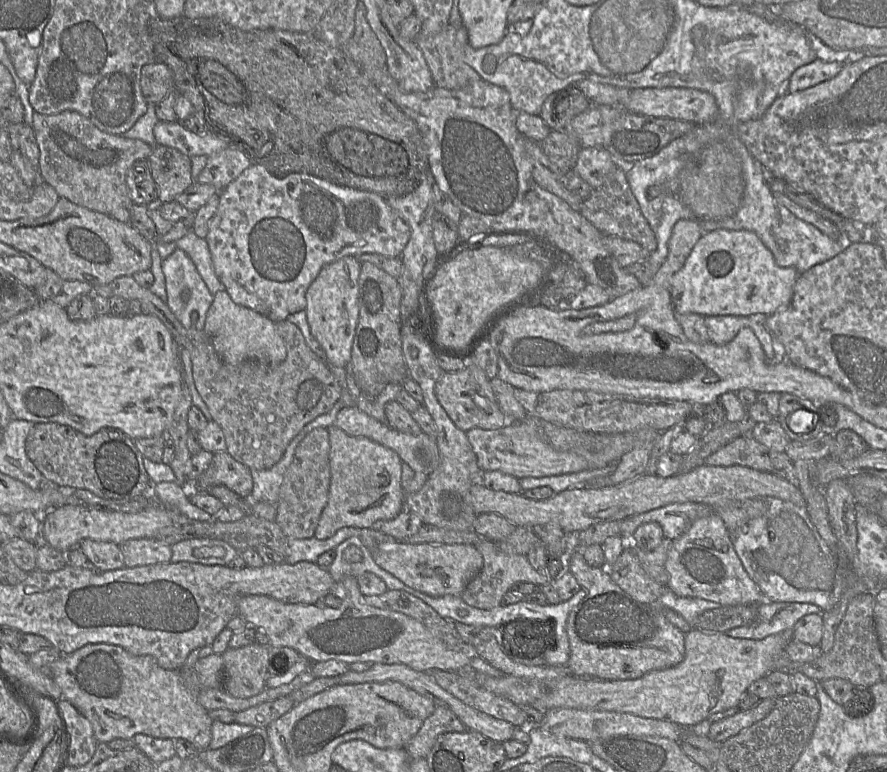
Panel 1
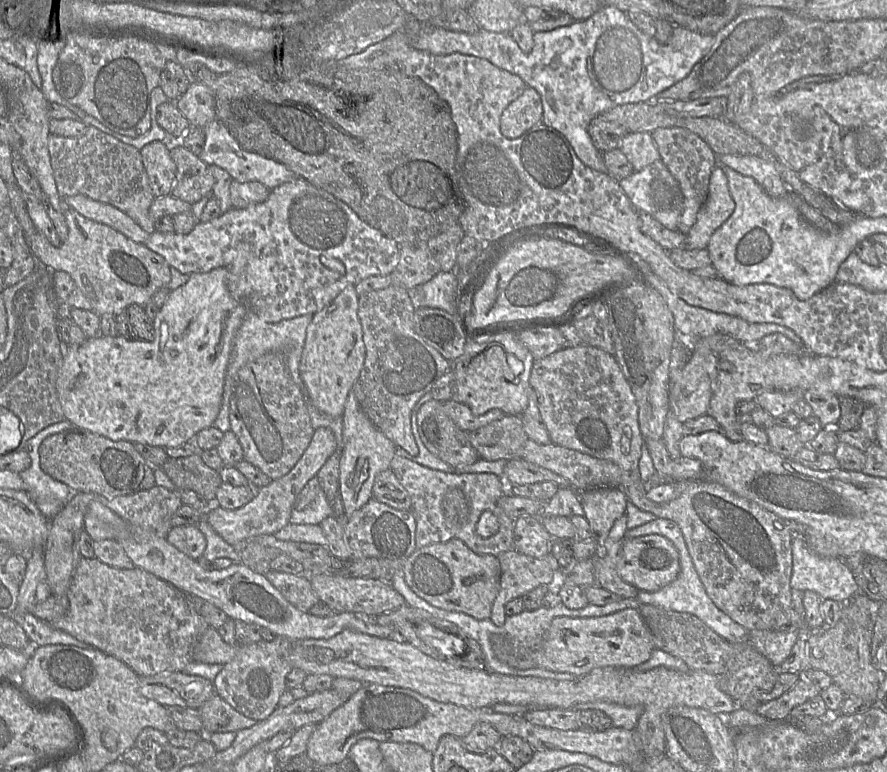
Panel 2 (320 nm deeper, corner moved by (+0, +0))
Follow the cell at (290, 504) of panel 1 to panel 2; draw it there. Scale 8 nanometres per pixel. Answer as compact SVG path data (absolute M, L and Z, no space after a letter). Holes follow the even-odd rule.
M336 450L316 474L316 478L331 505L334 517L344 514L342 497L338 496L338 493L340 493L340 458L341 451Z

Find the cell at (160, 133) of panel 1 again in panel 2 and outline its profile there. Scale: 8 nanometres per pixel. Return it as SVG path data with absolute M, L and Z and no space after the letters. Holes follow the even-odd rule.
M216 119L209 122L203 129L206 135L205 145L198 157L209 166L215 165L226 170L234 180L260 182L272 190L284 183L300 178L281 163L243 150L229 131Z

